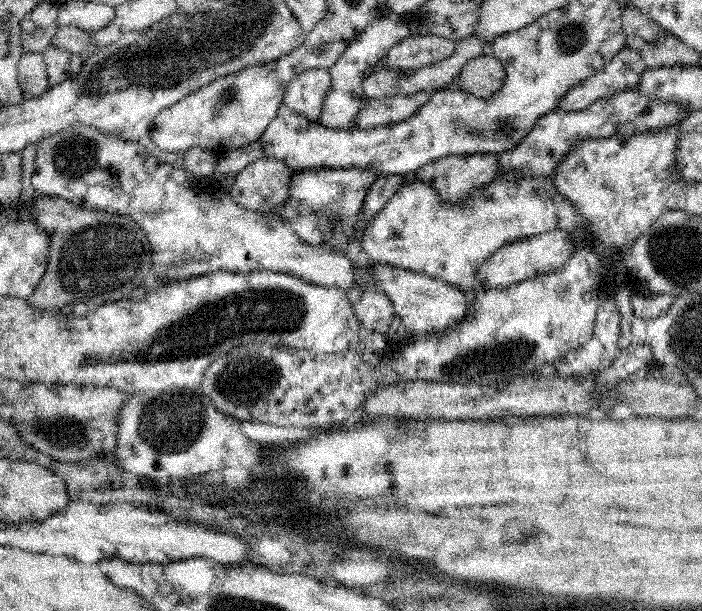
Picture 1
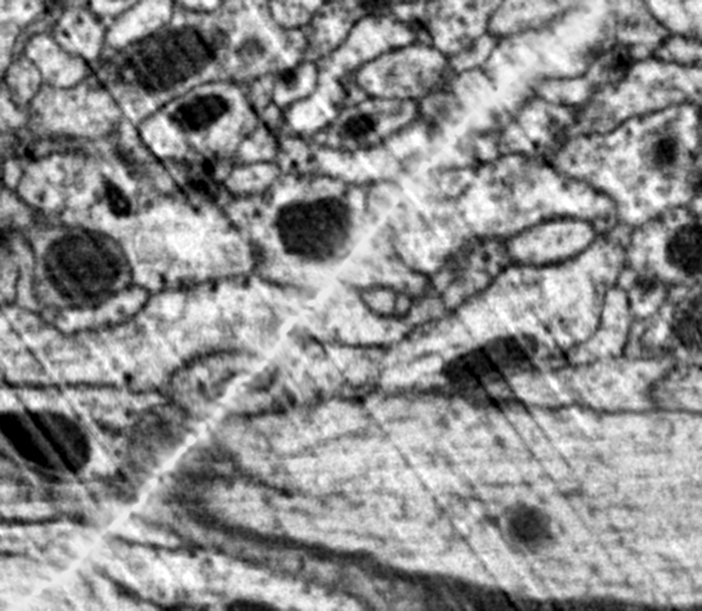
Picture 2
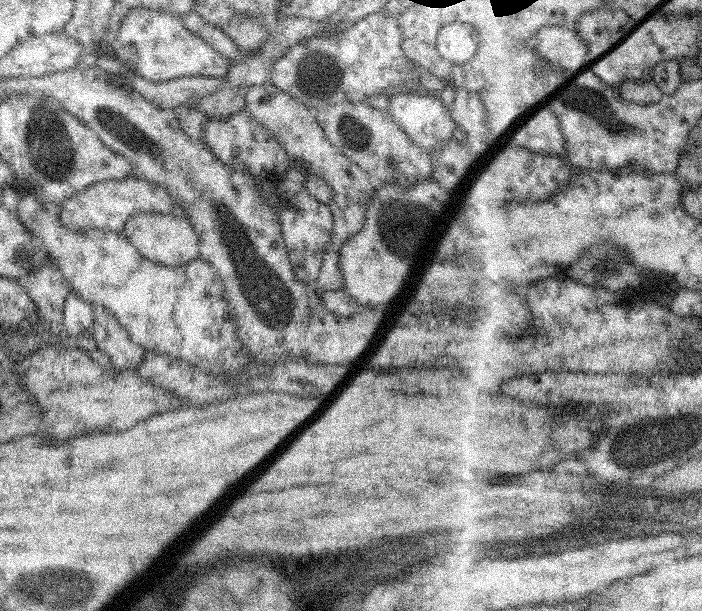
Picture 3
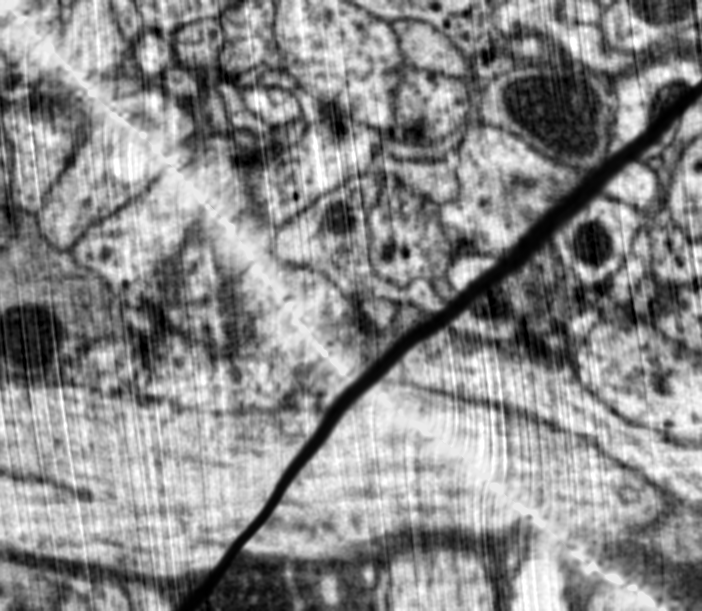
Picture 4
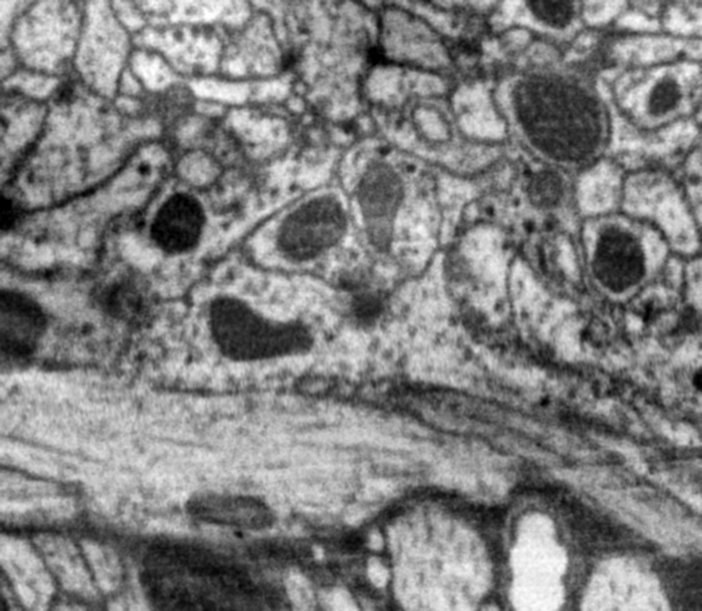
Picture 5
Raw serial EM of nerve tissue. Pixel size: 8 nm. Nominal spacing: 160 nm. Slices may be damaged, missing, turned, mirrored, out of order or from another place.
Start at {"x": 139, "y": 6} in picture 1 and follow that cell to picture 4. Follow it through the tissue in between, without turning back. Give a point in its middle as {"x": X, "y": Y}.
{"x": 152, "y": 52}

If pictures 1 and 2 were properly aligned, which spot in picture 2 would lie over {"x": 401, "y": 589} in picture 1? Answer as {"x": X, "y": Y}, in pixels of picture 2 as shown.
{"x": 408, "y": 582}

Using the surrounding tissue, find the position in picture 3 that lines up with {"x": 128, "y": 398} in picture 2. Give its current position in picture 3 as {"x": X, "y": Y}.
{"x": 555, "y": 391}

